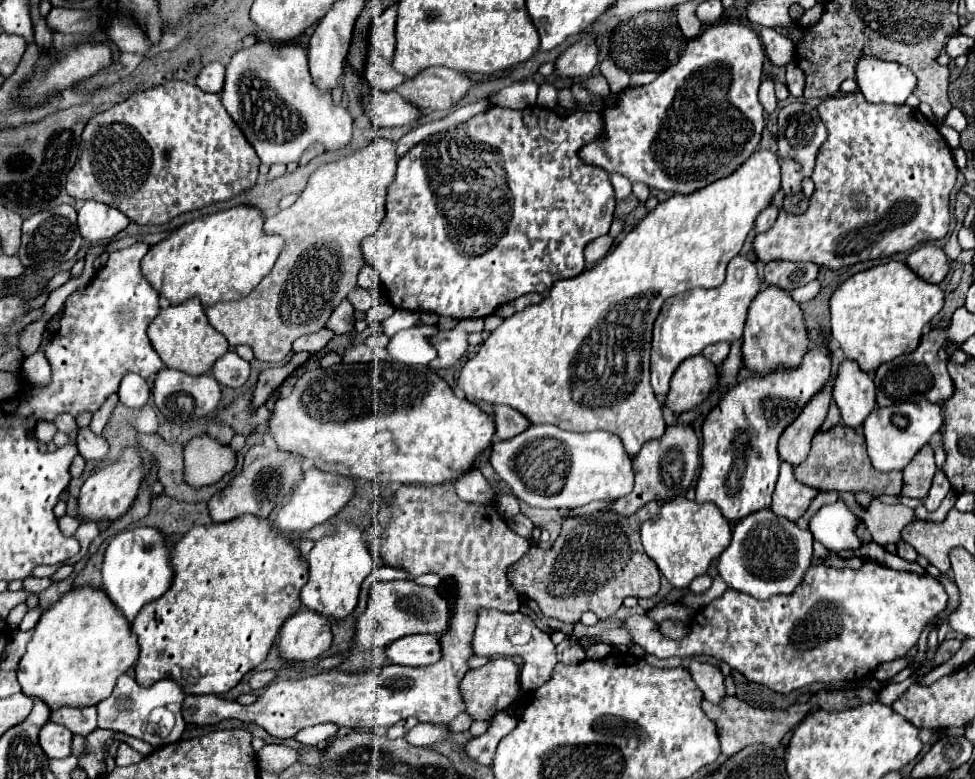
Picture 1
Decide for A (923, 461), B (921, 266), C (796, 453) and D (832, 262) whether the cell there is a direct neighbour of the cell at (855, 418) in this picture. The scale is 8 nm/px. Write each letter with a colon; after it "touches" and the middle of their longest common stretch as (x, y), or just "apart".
A: apart
B: apart
C: touches (832, 388)
D: apart

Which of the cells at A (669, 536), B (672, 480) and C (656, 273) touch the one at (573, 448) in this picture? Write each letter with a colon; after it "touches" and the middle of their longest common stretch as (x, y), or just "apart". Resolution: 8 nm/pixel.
A: apart
B: touches (634, 479)
C: touches (587, 431)

